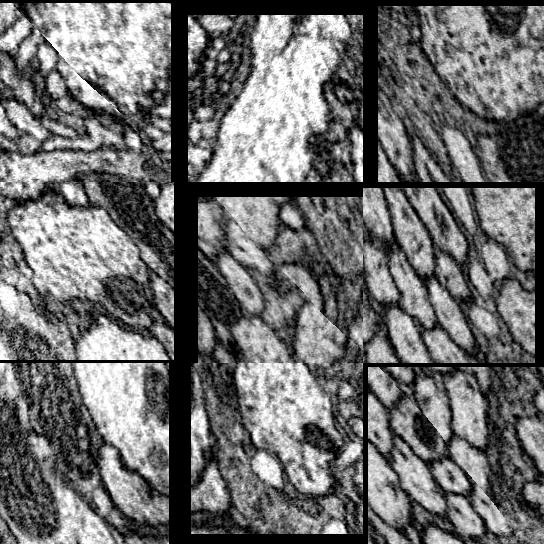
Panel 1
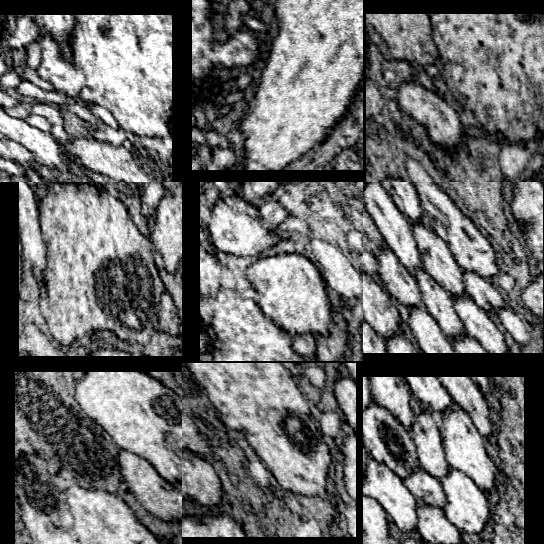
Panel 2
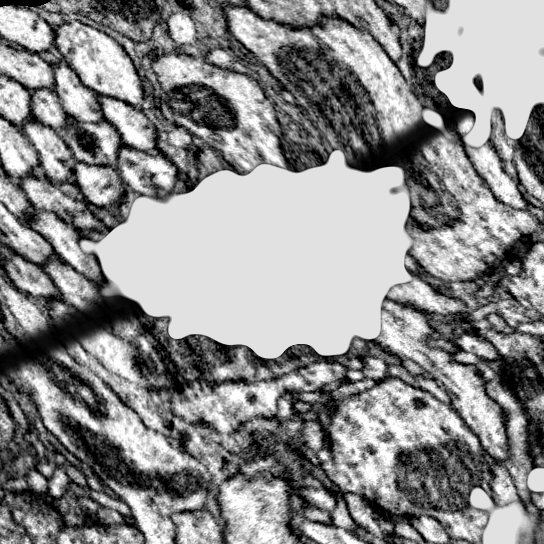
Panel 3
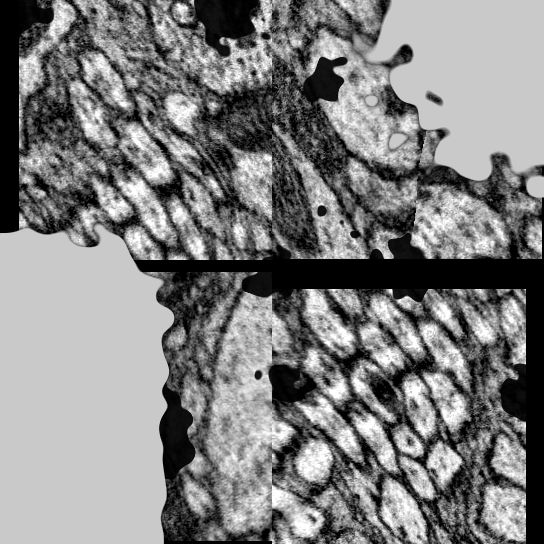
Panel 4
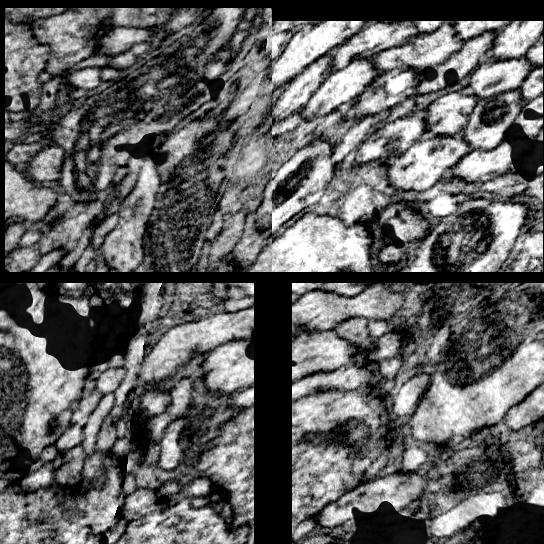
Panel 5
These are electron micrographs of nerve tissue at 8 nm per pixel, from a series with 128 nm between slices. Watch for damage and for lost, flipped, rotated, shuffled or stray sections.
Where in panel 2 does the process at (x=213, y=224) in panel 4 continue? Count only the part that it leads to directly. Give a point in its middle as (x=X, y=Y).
(x=482, y=290)

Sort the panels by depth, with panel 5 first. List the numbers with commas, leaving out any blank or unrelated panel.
5, 3, 2, 1, 4

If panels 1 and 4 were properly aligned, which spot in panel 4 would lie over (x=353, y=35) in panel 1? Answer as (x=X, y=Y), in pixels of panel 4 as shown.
(x=95, y=26)

